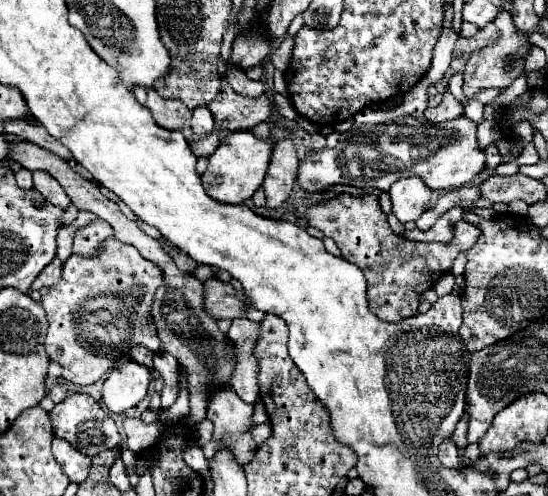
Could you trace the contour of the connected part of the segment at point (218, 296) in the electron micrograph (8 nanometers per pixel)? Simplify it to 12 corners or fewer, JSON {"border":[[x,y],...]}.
{"border":[[217,277],[203,283],[213,319],[243,317],[243,291]]}

